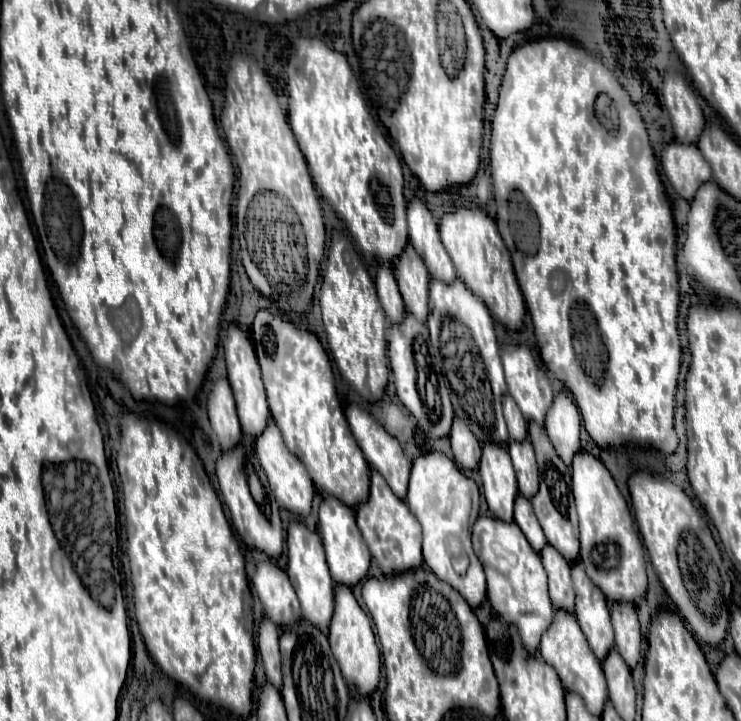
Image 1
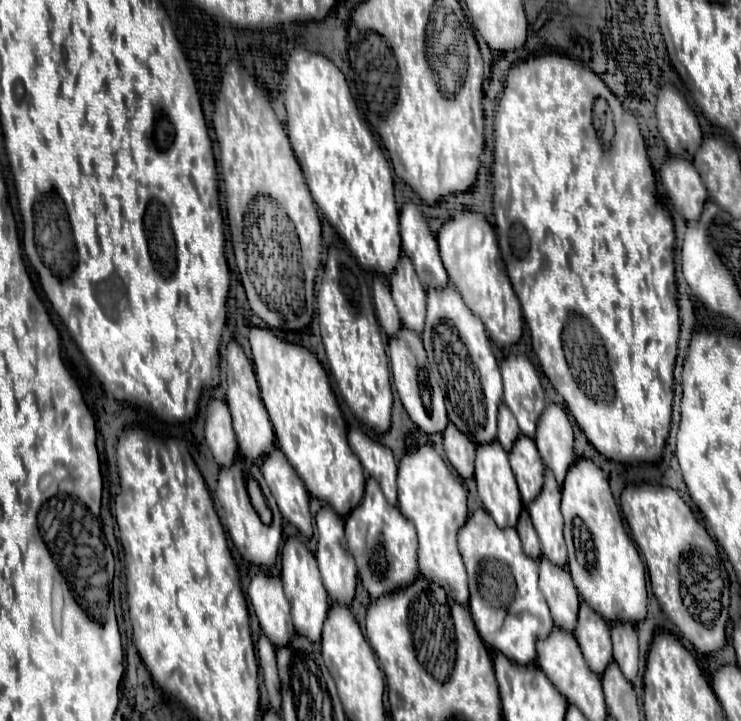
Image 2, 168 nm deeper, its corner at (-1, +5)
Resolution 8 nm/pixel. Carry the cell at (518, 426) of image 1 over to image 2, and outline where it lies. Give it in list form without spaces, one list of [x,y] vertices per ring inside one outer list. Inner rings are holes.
[[[501,404],[499,414],[497,414],[497,442],[503,446],[505,452],[509,452],[517,436],[519,436],[519,426],[517,426],[515,416],[511,414],[511,410],[505,404]]]

